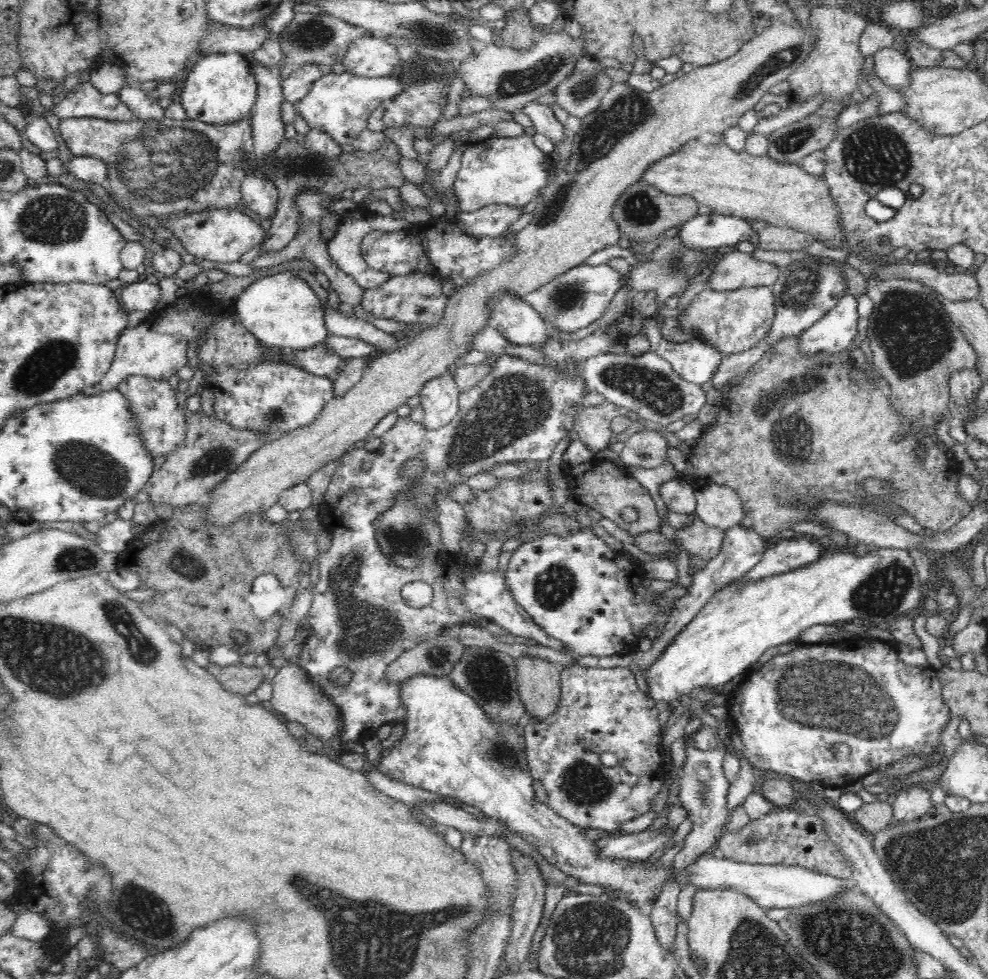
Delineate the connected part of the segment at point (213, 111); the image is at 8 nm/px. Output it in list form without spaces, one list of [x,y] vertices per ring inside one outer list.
[[[242,52],[210,53],[198,59],[181,84],[181,105],[189,119],[212,125],[229,125],[251,119],[257,99],[256,79]]]

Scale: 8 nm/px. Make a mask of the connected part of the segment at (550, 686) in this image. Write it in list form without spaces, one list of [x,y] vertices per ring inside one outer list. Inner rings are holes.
[[[524,656],[516,661],[518,695],[528,719],[545,721],[561,699],[561,672],[553,662]]]

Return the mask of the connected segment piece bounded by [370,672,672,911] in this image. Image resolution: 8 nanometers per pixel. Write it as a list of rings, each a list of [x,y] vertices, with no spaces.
[[[418,672],[403,682],[398,682],[398,686],[401,686],[402,706],[406,708],[406,717],[401,722],[404,732],[391,748],[382,750],[380,757],[370,767],[411,786],[451,796],[470,807],[479,808],[486,817],[498,819],[506,823],[510,830],[522,835],[532,846],[536,846],[548,863],[558,866],[568,876],[576,876],[584,884],[590,882],[618,888],[620,898],[628,898],[637,908],[649,911],[649,906],[652,906],[650,900],[660,896],[662,886],[672,872],[668,868],[664,870],[660,864],[652,870],[652,866],[644,866],[641,860],[599,859],[599,846],[583,834],[582,827],[561,818],[547,804],[537,802],[533,790],[535,780],[525,753],[522,726],[517,726],[516,722],[494,721],[448,675],[432,676]]]

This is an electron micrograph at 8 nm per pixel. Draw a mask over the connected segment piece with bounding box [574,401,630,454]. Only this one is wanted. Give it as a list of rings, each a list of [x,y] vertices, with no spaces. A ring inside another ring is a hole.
[[[606,401],[601,405],[581,410],[575,418],[574,430],[586,448],[598,454],[610,446],[612,420],[628,414],[628,409]]]

